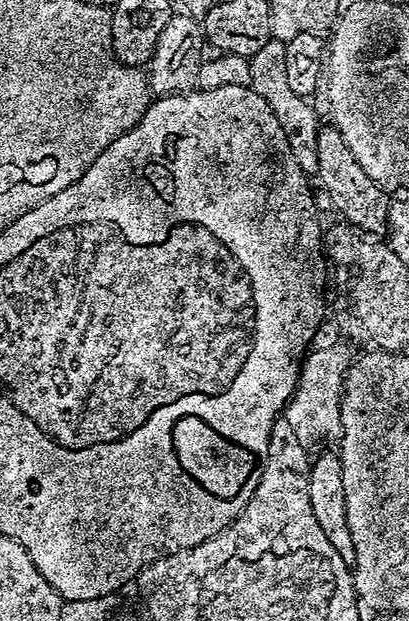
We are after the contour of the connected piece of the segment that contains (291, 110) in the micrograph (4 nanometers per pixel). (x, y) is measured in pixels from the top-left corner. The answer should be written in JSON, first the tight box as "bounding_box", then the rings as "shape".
{"bounding_box":[250,39,321,178],"shape":[[[272,39],[255,54],[250,57],[251,64],[251,87],[254,91],[265,98],[273,110],[274,117],[281,125],[285,138],[289,141],[290,150],[297,159],[297,164],[303,173],[309,178],[315,178],[319,172],[317,161],[317,140],[321,129],[321,123],[317,120],[317,114],[310,105],[311,102],[304,96],[294,93],[286,76],[286,53],[287,45],[284,41]]]}

